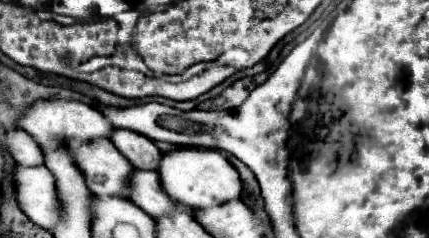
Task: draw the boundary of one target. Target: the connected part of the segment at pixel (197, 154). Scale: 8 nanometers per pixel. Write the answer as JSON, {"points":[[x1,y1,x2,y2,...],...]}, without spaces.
{"points":[[177,148,165,152,161,154,161,168,157,168,157,174,161,176,161,186,165,192,169,192,169,196,173,196,179,204,189,204,191,208,217,206,241,196,239,174,219,150]]}

